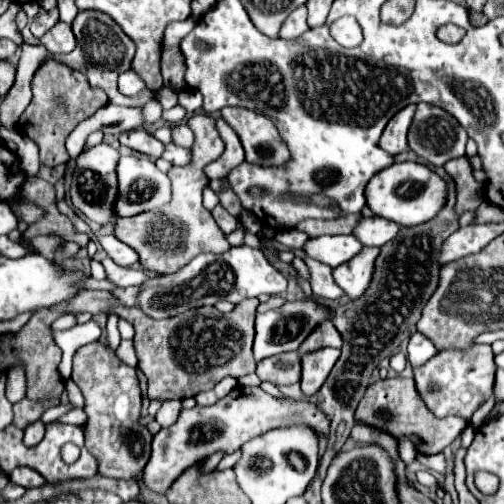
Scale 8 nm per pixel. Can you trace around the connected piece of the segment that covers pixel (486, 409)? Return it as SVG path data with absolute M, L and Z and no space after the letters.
M493 397L491 399L488 399L475 413L472 415L472 418L470 420L470 425L473 428L479 428L483 420L486 418L486 416L491 412L493 407L495 406L495 401L493 401Z

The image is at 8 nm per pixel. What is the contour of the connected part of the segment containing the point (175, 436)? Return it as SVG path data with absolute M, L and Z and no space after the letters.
M237 385L227 397L223 397L215 405L209 405L209 407L195 405L193 409L183 409L177 423L161 429L153 437L153 453L151 453L149 465L143 471L143 483L147 485L149 491L165 497L169 485L177 479L177 473L193 465L193 461L201 461L219 449L233 453L245 441L261 433L267 433L269 429L293 425L293 423L311 425L311 429L317 435L319 433L325 435L329 431L329 421L325 421L325 415L313 403L293 401L293 399L281 401L259 387Z

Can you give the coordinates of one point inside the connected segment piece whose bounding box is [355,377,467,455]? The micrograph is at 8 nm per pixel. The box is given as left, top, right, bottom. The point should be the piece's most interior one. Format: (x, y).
(392, 405)

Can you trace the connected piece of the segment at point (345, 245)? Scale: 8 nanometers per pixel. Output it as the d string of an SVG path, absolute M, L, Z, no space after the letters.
M321 235L305 243L305 253L325 265L339 267L361 253L363 245L355 235Z

